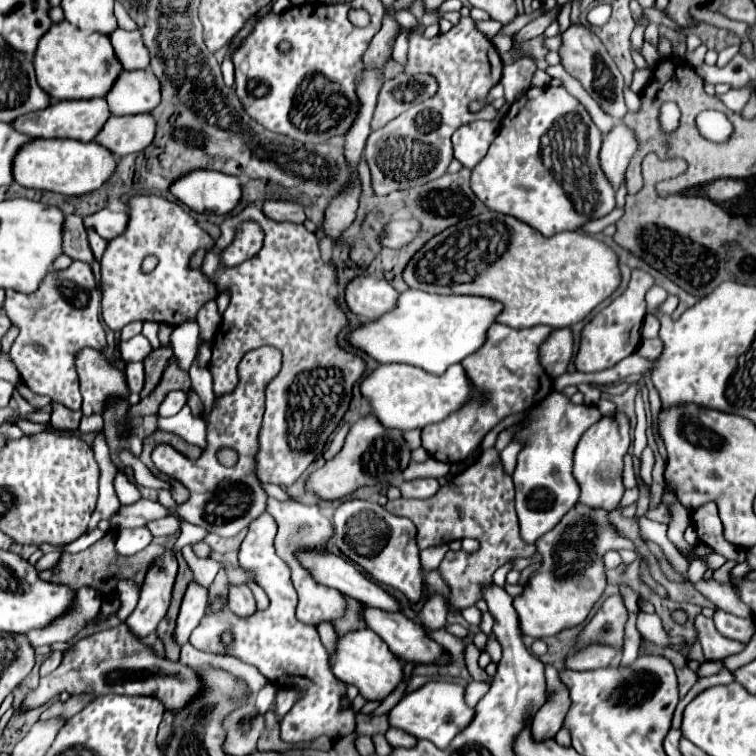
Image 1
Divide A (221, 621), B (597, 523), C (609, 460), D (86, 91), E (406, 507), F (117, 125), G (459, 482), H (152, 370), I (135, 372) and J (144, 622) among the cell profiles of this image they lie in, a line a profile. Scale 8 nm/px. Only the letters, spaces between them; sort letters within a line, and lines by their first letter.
A
B
C
D
E G
F
H
I
J

